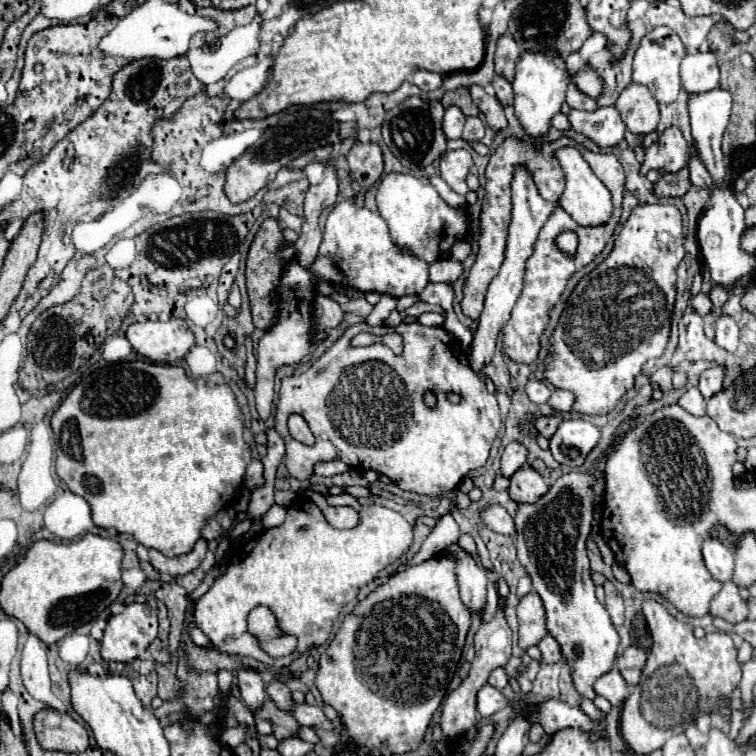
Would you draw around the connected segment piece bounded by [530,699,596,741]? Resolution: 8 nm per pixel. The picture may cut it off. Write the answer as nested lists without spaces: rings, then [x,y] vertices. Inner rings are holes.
[[[548,699],[540,703],[540,711],[530,715],[532,723],[542,723],[542,727],[546,729],[548,735],[564,729],[564,727],[580,727],[582,731],[590,733],[590,739],[596,741],[592,727],[594,721],[590,717],[586,717],[578,707],[570,707],[568,703],[560,701],[560,699]]]

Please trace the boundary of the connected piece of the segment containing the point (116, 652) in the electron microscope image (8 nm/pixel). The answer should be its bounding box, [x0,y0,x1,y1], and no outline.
[100,603,158,661]

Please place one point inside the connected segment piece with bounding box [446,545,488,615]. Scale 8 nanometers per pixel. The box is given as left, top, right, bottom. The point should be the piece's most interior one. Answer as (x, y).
(473, 582)

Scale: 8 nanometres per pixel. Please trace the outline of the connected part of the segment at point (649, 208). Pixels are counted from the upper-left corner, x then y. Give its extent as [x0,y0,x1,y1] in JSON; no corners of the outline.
[544,205,684,415]

